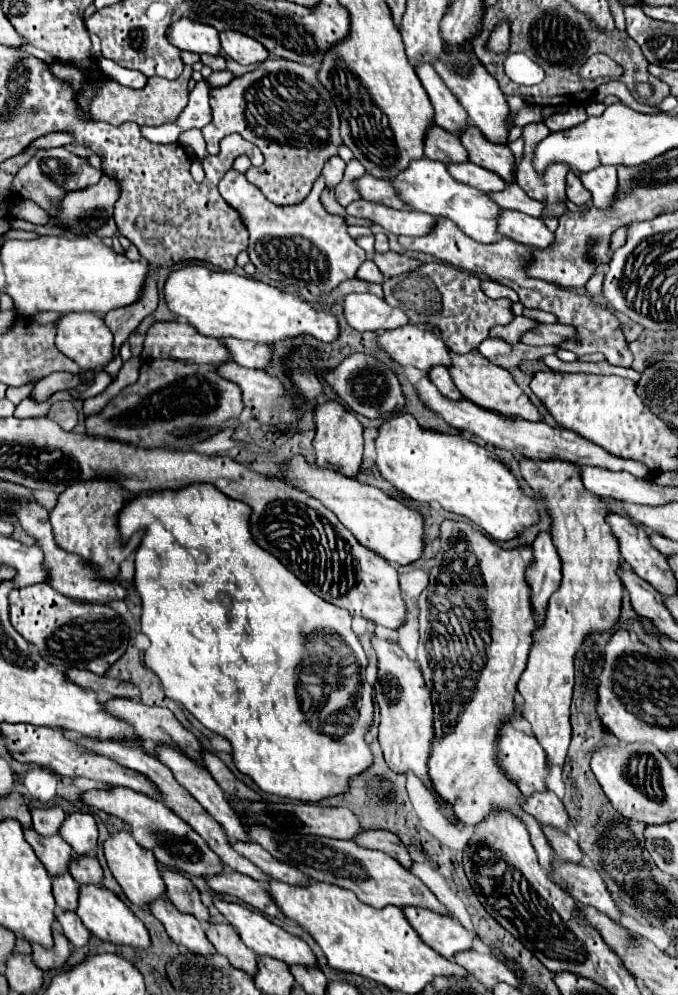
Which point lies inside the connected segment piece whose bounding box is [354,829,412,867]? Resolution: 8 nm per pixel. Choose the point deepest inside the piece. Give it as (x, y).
(378, 839)

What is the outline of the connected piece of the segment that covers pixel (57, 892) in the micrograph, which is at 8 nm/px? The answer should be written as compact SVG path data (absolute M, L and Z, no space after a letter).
M64 873L64 877L54 877L52 887L54 887L52 891L56 897L56 905L62 911L76 911L78 909L80 885L76 885L76 881L72 879L70 873Z

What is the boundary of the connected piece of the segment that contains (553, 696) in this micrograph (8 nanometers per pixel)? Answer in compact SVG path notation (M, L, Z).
M520 457L520 461L524 481L538 493L552 519L552 537L562 559L562 583L548 601L544 623L532 631L532 649L518 691L524 697L524 719L532 725L550 765L564 765L572 737L570 699L574 687L574 655L588 635L608 633L618 623L622 583L616 569L620 567L622 557L618 541L604 521L608 511L600 505L600 497L584 489L576 465L566 461L534 461L526 457Z

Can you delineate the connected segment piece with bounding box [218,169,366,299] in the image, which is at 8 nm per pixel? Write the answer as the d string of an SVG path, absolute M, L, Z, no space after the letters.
M234 169L228 171L218 185L220 195L232 207L236 207L246 221L250 231L248 255L256 269L274 281L288 279L288 283L296 287L306 287L318 299L330 295L342 281L352 279L366 259L364 249L360 249L358 243L348 235L344 217L330 215L322 207L320 193L324 187L326 183L320 175L310 195L302 203L276 205Z

